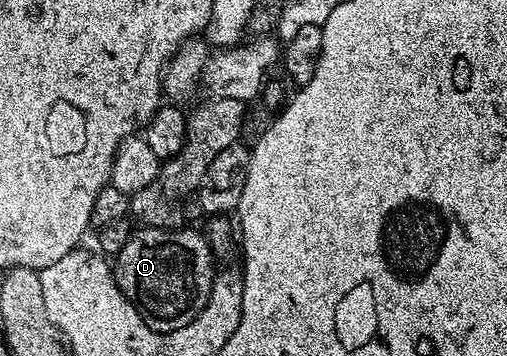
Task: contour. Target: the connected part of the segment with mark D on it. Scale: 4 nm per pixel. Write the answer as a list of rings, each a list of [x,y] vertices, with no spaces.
[[[142,226],[139,229],[139,232],[138,229],[131,231],[123,249],[113,257],[114,281],[152,330],[157,332],[180,330],[180,326],[188,326],[188,322],[195,320],[210,301],[210,291],[214,288],[216,279],[215,254],[210,249],[210,243],[206,241],[205,235],[201,231],[193,232],[189,226],[173,230],[149,226]]]

